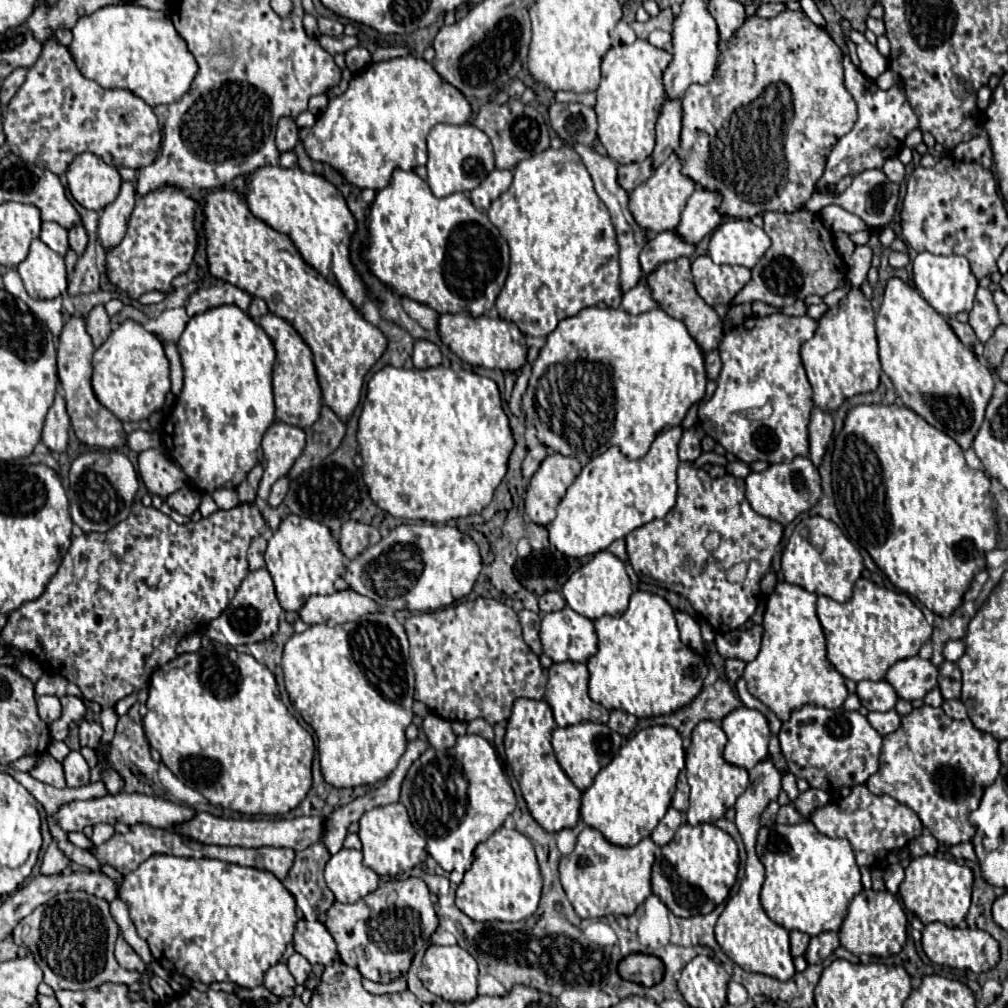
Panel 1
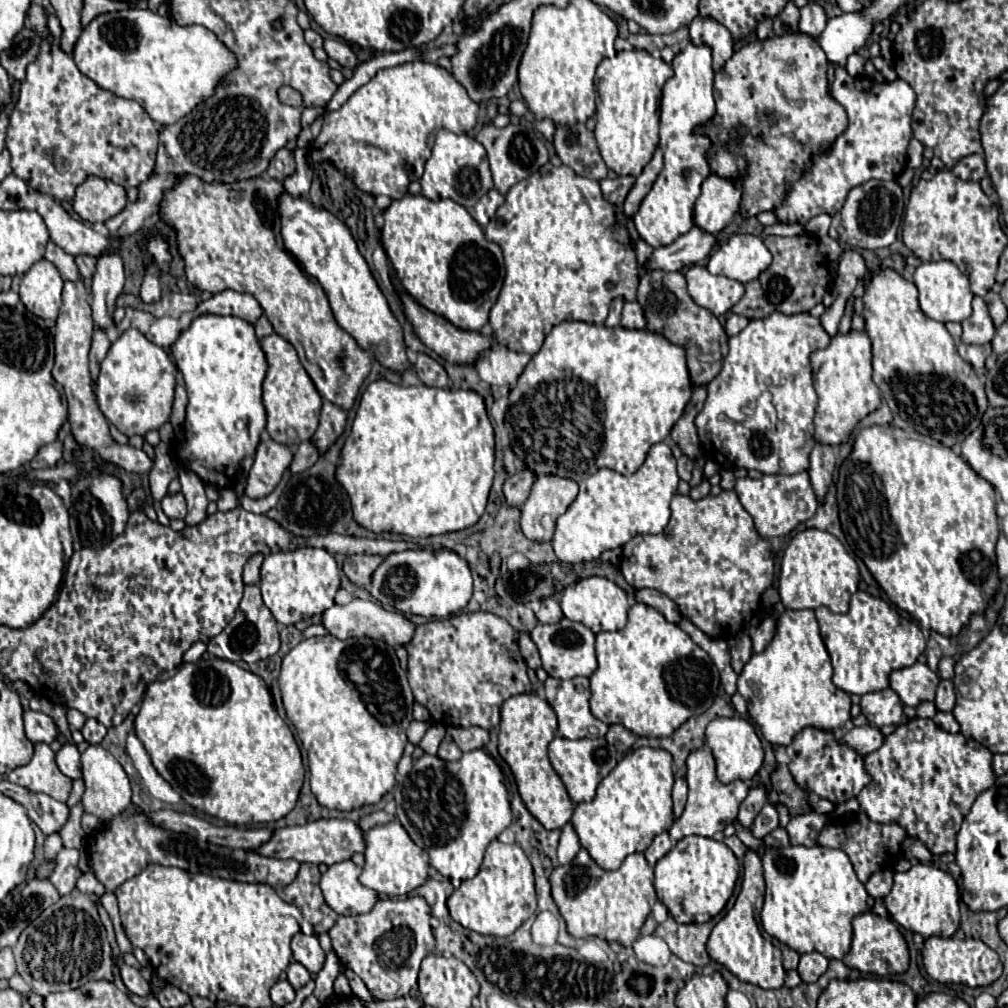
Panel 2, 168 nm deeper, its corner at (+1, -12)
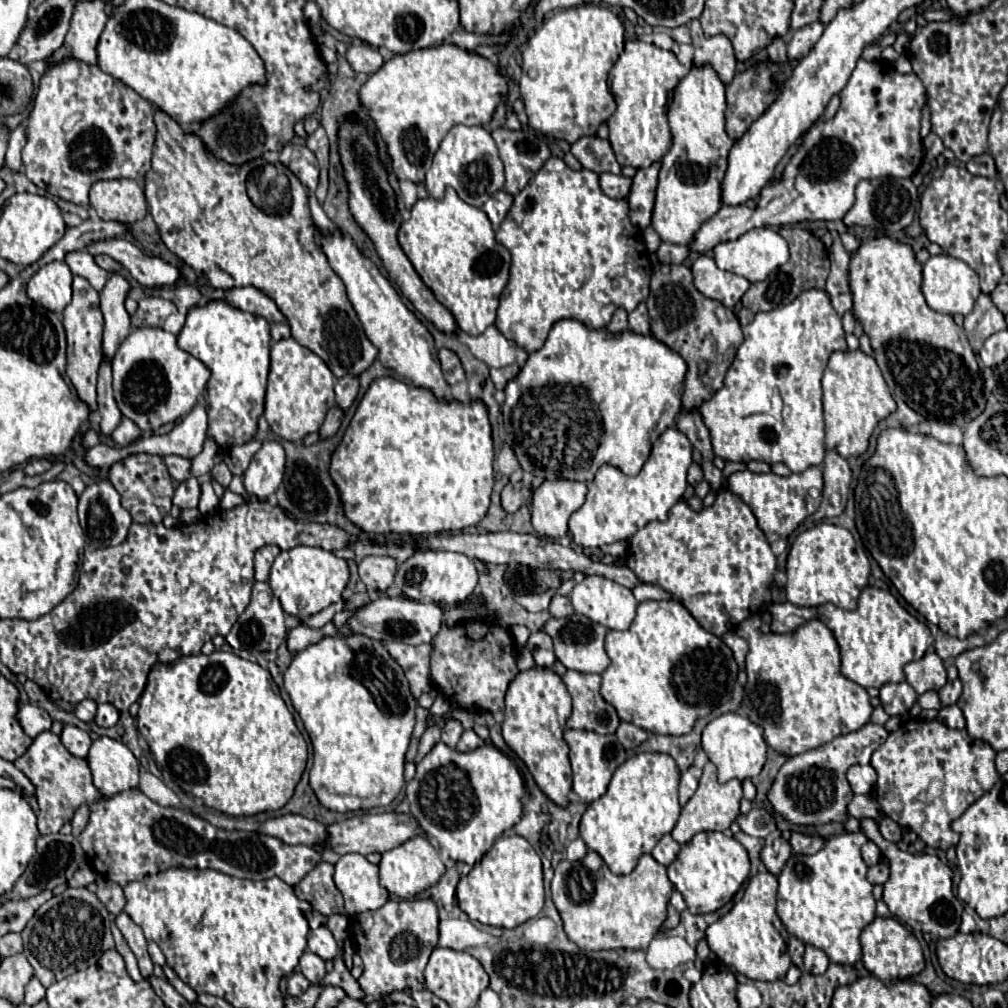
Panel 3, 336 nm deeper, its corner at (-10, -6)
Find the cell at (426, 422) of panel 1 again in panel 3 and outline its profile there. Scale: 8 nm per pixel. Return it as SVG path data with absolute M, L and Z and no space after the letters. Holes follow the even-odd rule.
M377 378L365 396L361 398L339 446L331 454L331 464L329 464L329 476L333 478L341 502L343 502L343 512L347 520L351 520L357 528L361 528L367 534L411 534L411 536L429 536L429 534L439 534L439 532L457 532L469 526L475 526L489 508L489 498L493 490L493 440L491 440L491 426L489 426L489 414L487 406L483 402L469 402L469 406L463 406L461 402L439 402L431 390L417 388L411 384L405 384L395 378Z

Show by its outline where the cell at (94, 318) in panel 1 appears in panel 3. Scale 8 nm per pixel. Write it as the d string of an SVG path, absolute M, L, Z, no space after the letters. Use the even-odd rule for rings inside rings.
M103 362L99 368L99 380L97 380L97 412L101 414L101 432L105 436L111 436L111 432L121 422L121 412L115 404L113 390L111 390L111 366L109 362Z

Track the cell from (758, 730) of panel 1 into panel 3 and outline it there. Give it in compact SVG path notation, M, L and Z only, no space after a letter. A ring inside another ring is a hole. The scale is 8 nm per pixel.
M735 712L717 716L705 726L703 736L701 736L701 748L705 750L709 762L715 764L719 782L727 782L733 778L737 780L755 778L761 772L765 764L765 756L767 756L767 744L763 742L763 730L759 730L759 726L751 724L745 716L735 714Z

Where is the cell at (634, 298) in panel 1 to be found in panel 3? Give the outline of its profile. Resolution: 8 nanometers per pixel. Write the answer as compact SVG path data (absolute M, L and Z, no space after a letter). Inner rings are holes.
M639 304L631 314L629 314L629 330L635 334L649 334L649 316L645 304Z

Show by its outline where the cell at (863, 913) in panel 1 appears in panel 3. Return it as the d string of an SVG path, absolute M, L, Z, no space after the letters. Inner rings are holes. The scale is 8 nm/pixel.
M875 918L861 934L861 948L863 948L863 966L873 976L883 980L887 986L895 980L907 980L925 968L921 944L895 918Z

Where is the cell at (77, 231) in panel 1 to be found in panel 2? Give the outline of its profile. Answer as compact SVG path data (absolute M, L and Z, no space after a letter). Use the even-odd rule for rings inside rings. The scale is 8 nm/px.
M80 254L76 256L76 266L82 278L90 278L94 274L94 266L96 266L96 258L88 256L88 254Z

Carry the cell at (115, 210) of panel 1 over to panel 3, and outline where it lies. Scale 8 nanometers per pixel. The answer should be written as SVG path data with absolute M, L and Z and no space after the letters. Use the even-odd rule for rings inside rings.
M113 274L101 292L101 312L105 316L105 330L103 330L105 360L113 360L117 348L129 334L129 314L123 304L127 292L129 284L121 274Z

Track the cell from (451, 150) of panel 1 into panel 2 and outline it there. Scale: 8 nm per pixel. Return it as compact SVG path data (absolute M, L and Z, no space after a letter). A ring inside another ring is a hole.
M444 128L438 130L432 146L432 156L426 162L426 170L420 178L420 184L422 184L422 194L428 200L452 198L466 210L470 210L494 186L484 146L468 134L454 134Z

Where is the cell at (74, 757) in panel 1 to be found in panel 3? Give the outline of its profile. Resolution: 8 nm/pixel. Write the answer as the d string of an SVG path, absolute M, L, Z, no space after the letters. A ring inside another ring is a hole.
M63 724L63 730L59 734L63 746L73 754L73 756L79 756L79 758L87 758L87 752L91 748L91 738L85 730L77 728L77 726L71 726L71 724Z

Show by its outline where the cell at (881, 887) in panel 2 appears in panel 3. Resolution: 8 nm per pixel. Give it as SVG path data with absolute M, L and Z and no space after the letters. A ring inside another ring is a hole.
M875 864L875 866L871 866L869 872L867 872L867 880L869 880L871 884L883 884L883 882L887 880L887 874L889 874L889 866L885 866L885 864Z

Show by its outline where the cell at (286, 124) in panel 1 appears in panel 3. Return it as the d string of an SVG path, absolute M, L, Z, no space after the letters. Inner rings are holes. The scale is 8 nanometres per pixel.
M285 144L281 150L281 164L285 164L303 186L307 186L311 192L319 184L319 162L315 154L307 146L297 144Z

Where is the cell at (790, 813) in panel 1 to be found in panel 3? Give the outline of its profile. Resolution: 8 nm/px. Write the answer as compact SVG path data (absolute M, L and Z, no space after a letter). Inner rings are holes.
M779 836L779 838L771 844L771 848L765 848L765 852L763 852L763 864L765 864L765 868L767 868L773 876L779 876L781 870L783 870L783 866L787 864L789 856L791 856L791 846L789 846L787 840L783 840L783 838Z

